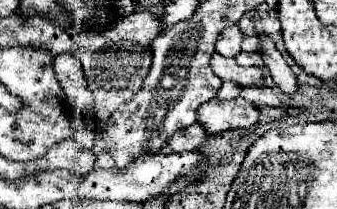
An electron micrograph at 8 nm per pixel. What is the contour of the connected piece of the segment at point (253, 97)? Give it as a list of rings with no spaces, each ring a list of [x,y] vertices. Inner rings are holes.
[[[262,82],[262,88],[250,88],[250,86],[244,86],[242,96],[244,96],[248,102],[256,104],[256,106],[260,106],[260,104],[265,104],[271,107],[281,106],[281,102],[277,95],[273,90],[270,90],[264,82]]]

